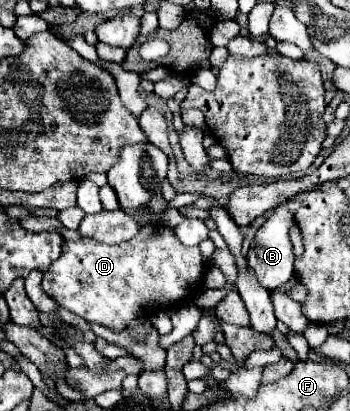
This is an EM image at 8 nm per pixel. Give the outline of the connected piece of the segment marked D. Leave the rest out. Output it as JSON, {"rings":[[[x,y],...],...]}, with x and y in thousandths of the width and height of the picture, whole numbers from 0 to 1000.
{"rings":[[[460,543],[414,547],[380,582],[340,596],[300,596],[271,582],[237,577],[231,586],[186,586],[169,630],[151,635],[146,655],[123,664],[123,708],[169,742],[214,766],[237,771],[254,786],[317,796],[323,805],[351,805],[380,776],[403,771],[409,757],[437,747],[494,747],[551,727],[574,708],[563,698],[580,679],[586,645],[574,635],[569,601],[523,596],[477,552]]]}

